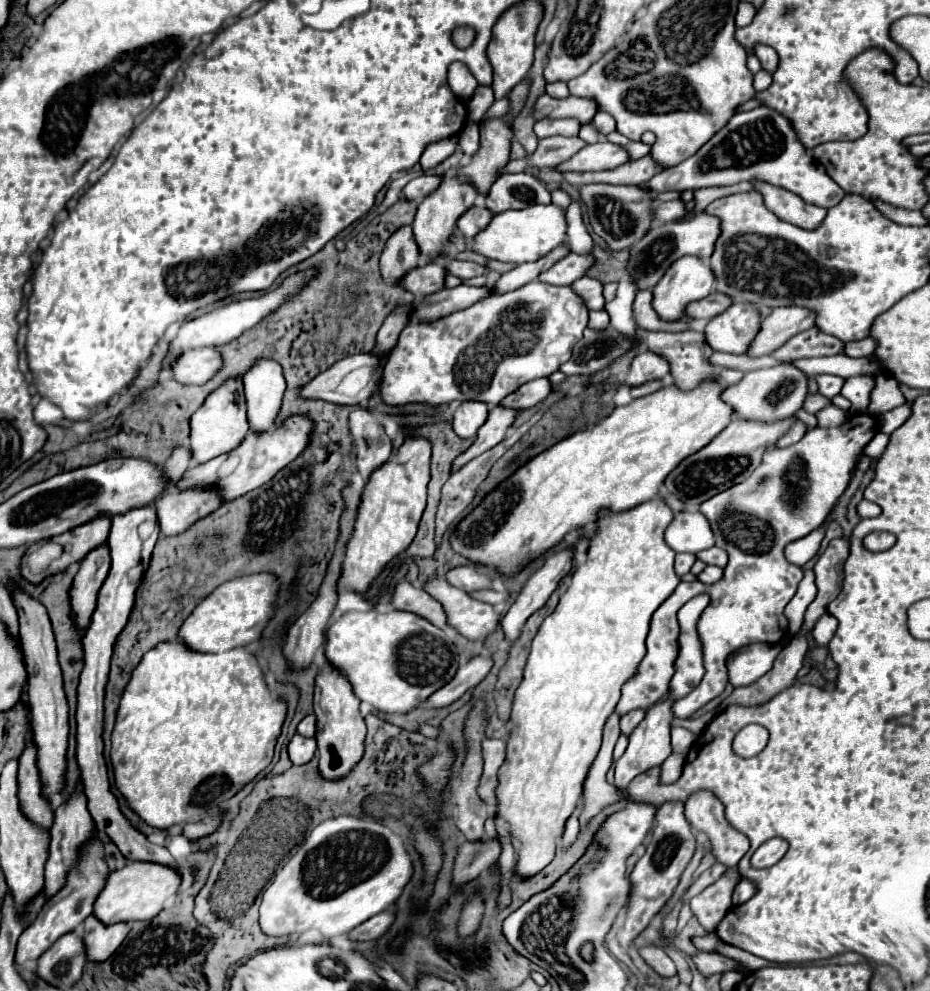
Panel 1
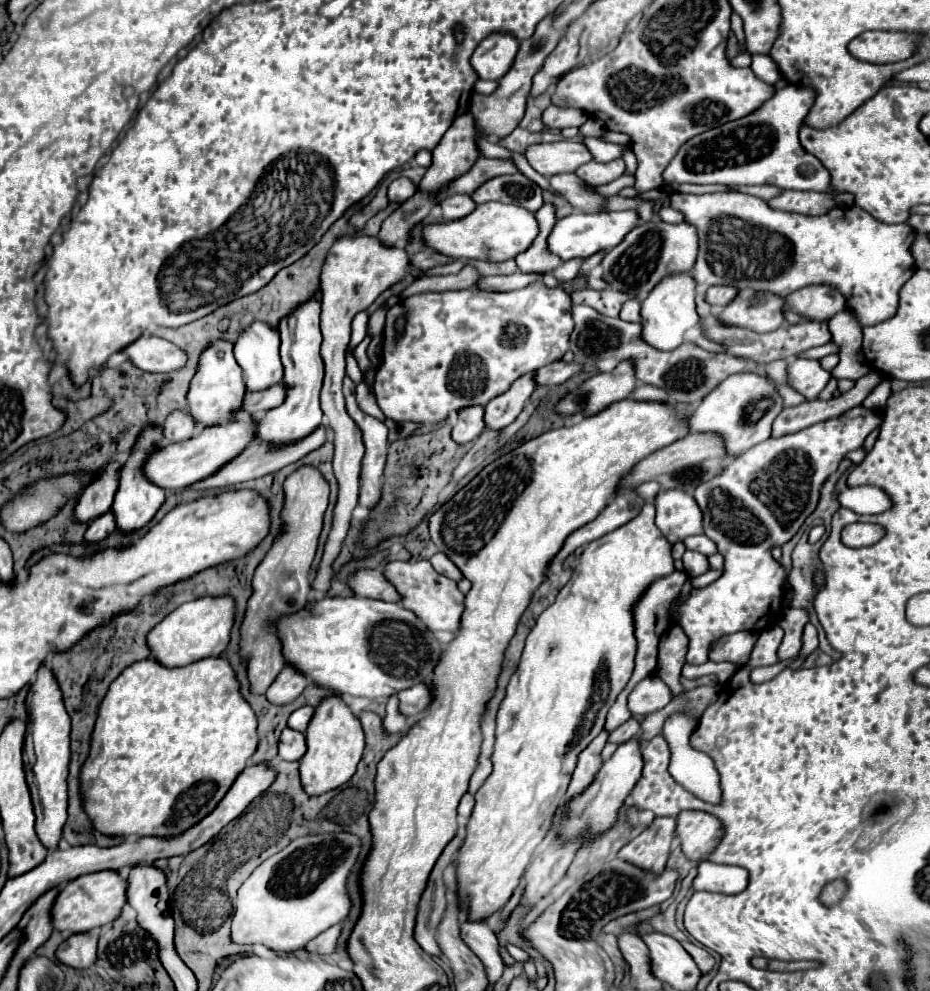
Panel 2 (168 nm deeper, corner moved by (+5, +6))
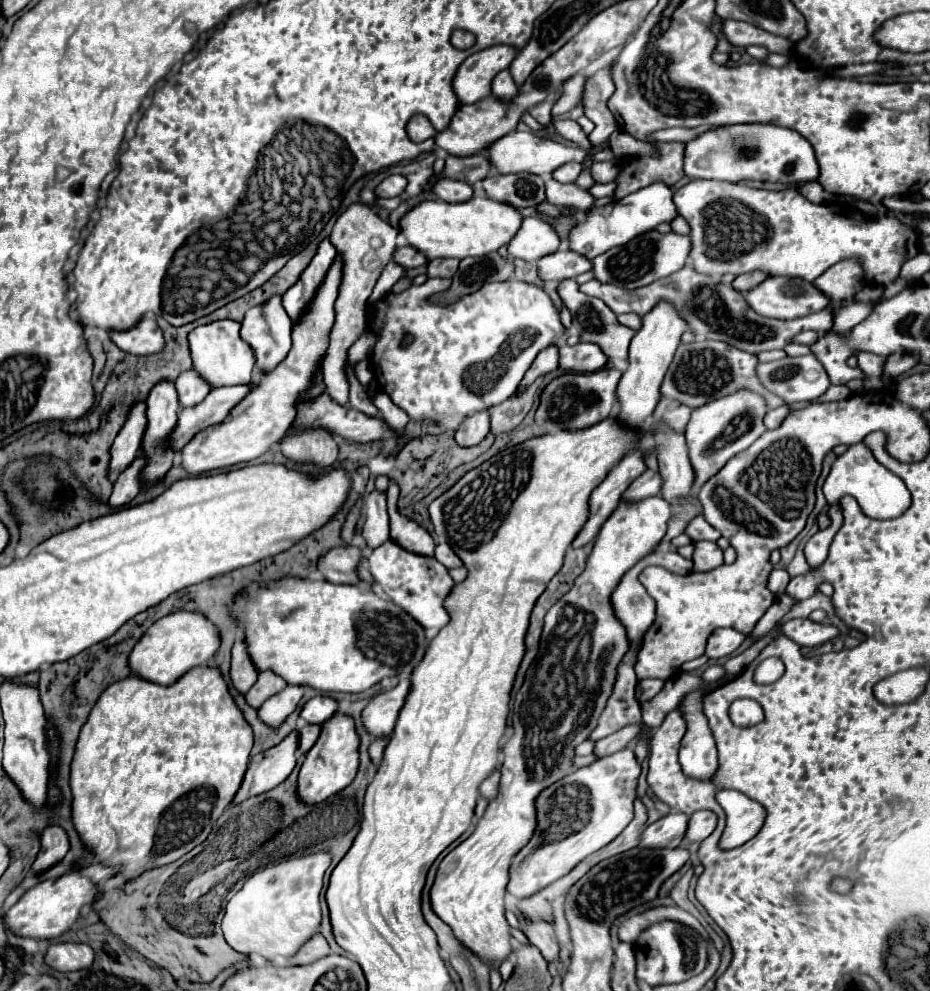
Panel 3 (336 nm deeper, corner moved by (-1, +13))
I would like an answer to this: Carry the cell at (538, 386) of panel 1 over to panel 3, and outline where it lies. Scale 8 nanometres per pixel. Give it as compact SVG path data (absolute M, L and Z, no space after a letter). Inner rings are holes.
M579 342L559 348L559 368L563 372L595 372L607 364L607 356L595 344Z

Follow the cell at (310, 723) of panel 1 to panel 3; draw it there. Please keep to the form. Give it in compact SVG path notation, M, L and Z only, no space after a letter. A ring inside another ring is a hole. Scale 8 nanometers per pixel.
M315 696L309 702L305 702L299 718L307 724L323 724L327 718L333 716L337 710L337 702L329 696Z

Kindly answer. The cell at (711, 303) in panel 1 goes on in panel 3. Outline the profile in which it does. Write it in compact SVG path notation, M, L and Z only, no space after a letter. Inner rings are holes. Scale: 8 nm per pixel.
M749 272L749 274L741 274L741 276L737 276L737 278L733 280L733 288L735 288L735 290L739 290L741 294L745 294L745 292L753 290L757 284L761 284L765 278L767 278L767 274L763 274L763 272Z

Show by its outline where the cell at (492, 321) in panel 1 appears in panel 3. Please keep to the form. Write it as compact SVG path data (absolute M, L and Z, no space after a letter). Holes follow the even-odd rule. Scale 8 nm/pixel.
M429 278L421 286L411 286L401 294L389 294L385 300L373 304L371 328L379 330L379 340L371 354L375 368L375 380L383 392L389 394L395 406L407 412L413 420L441 422L451 414L471 416L485 408L497 406L511 398L517 390L523 374L535 360L535 356L547 346L563 346L569 338L569 330L561 324L559 310L549 294L533 284L525 282L491 282L449 306L437 306L427 302L435 292L443 292L451 286L451 280ZM405 332L415 336L409 348L401 348Z

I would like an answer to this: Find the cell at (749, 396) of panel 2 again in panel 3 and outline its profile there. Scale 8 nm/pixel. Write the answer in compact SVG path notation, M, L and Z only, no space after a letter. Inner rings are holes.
M737 390L727 398L717 398L715 402L707 402L707 406L699 406L691 412L691 420L685 428L685 438L689 458L697 474L697 486L705 484L707 478L717 474L727 464L729 458L749 448L767 430L763 426L767 410L767 400L761 394L755 394L753 390Z

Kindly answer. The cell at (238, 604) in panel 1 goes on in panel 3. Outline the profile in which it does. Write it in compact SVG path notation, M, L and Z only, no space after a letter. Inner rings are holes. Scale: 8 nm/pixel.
M179 610L175 614L159 618L159 622L155 622L151 630L143 634L143 638L135 644L131 652L129 666L137 676L145 680L157 684L173 684L187 670L207 664L215 656L217 648L219 648L219 628L201 612Z

